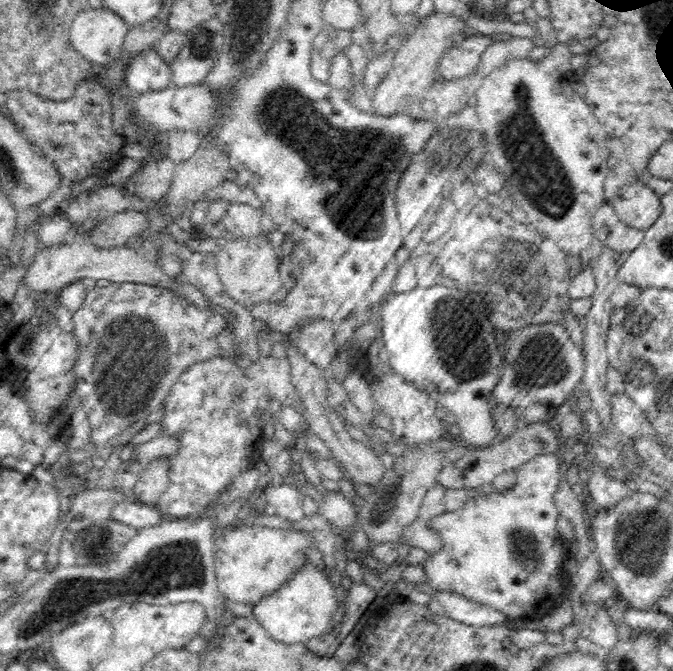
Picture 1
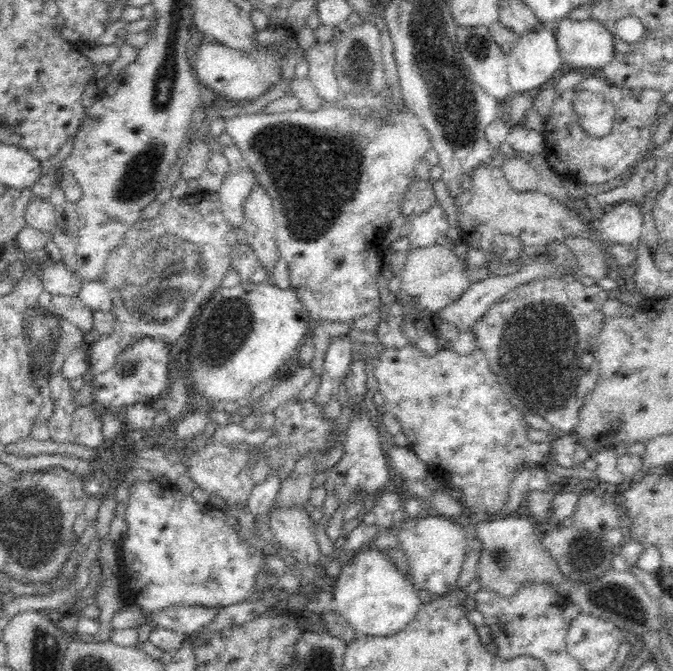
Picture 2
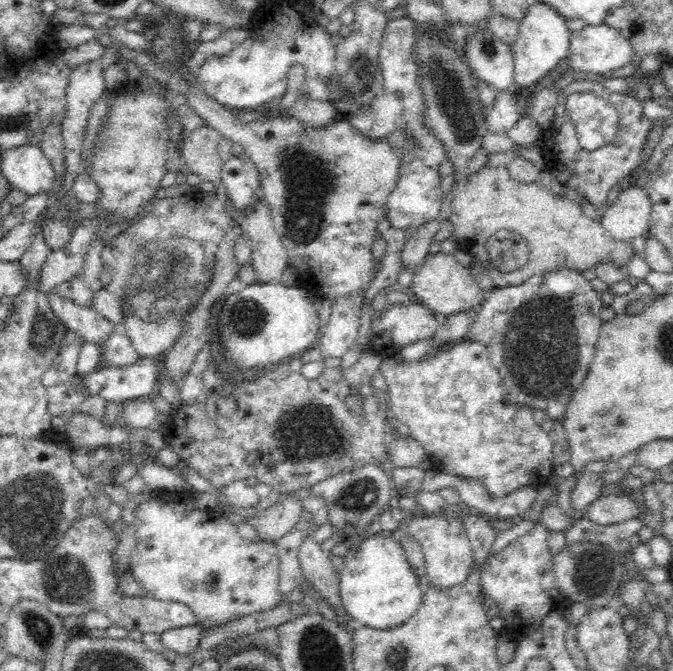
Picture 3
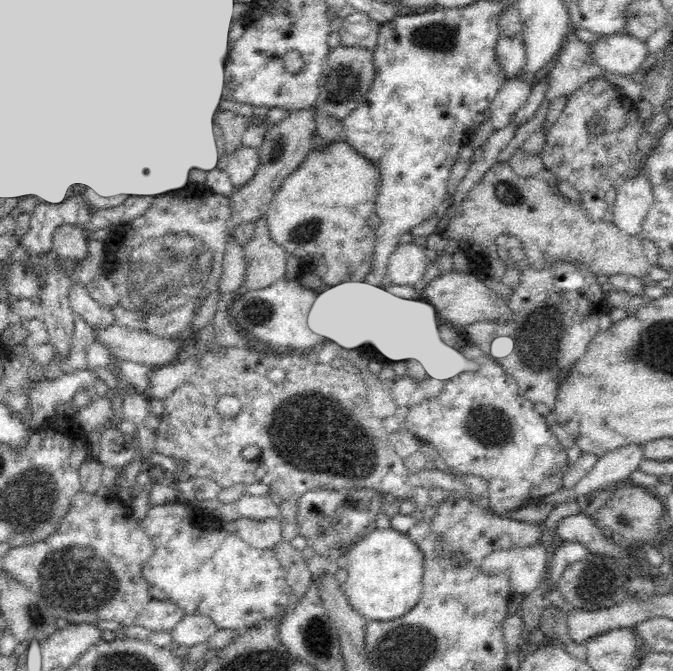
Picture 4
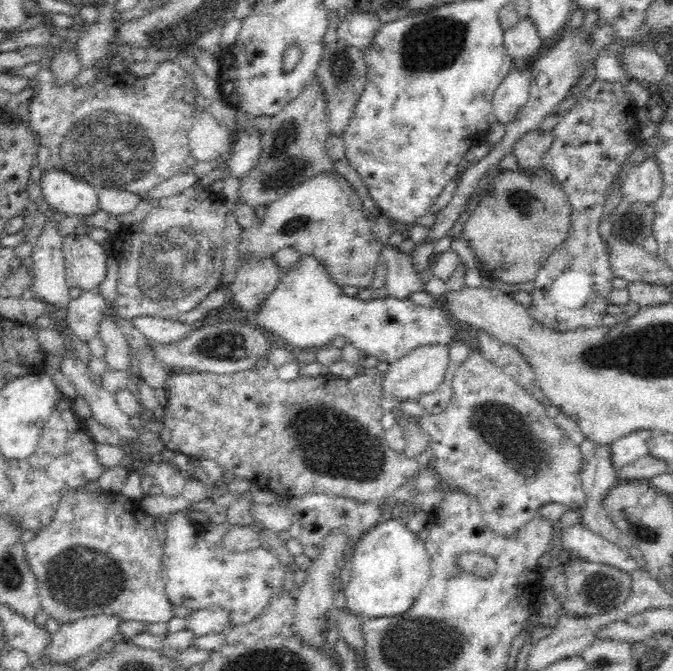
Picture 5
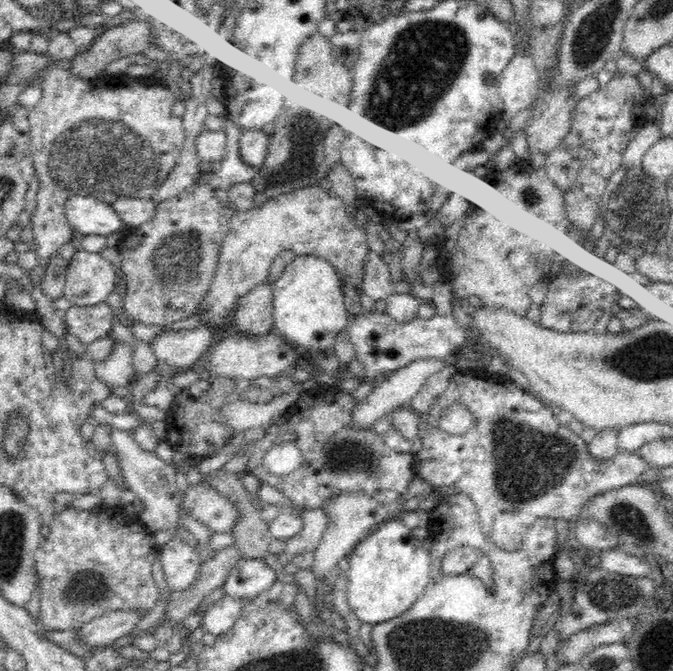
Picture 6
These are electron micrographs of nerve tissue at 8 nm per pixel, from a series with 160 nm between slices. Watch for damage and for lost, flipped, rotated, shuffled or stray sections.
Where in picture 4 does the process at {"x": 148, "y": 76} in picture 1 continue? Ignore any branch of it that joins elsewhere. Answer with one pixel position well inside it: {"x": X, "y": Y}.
{"x": 545, "y": 23}

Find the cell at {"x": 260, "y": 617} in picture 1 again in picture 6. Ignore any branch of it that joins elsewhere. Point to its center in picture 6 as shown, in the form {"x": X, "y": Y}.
{"x": 390, "y": 570}

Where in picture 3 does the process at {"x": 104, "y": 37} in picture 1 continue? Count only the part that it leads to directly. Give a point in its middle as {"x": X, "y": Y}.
{"x": 599, "y": 49}

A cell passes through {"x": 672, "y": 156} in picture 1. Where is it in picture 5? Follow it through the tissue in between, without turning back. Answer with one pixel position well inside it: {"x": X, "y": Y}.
{"x": 65, "y": 193}

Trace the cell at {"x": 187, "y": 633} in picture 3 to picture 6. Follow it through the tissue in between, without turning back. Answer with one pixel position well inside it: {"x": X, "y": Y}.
{"x": 217, "y": 619}

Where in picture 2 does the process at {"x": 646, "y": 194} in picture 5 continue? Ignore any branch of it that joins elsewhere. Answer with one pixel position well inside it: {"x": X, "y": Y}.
{"x": 622, "y": 224}

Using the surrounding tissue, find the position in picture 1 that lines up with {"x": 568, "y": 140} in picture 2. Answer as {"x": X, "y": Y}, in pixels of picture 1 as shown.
{"x": 104, "y": 140}

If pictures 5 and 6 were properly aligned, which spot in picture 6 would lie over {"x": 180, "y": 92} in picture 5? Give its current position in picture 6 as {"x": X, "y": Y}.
{"x": 175, "y": 100}

